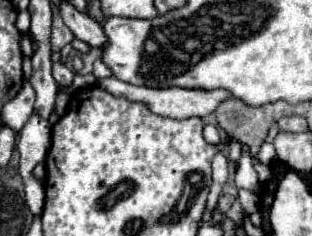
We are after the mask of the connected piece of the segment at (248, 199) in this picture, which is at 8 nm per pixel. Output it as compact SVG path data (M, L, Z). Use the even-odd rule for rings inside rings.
M238 190L238 200L240 200L240 204L242 204L242 210L246 212L246 214L252 214L252 212L256 212L258 210L258 198L250 192L250 190Z

